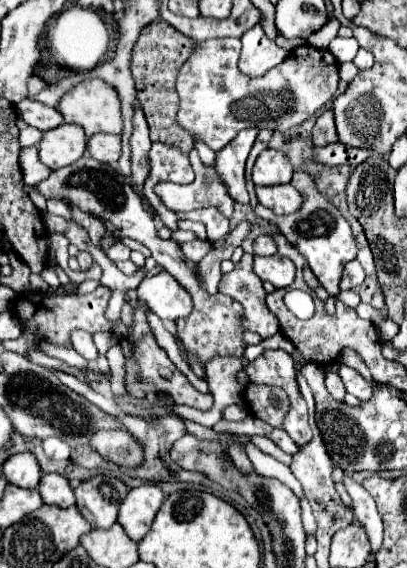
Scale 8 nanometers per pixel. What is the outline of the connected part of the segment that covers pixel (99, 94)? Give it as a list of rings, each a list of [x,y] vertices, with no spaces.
[[[86,79],[82,83],[74,85],[60,99],[56,109],[62,113],[64,123],[80,125],[88,137],[92,137],[96,133],[120,133],[122,131],[120,99],[118,99],[116,91],[112,91],[112,87],[108,87],[108,83],[104,83],[102,79]]]

